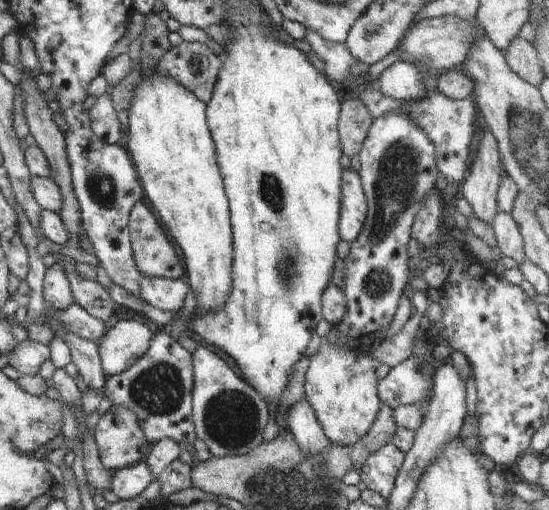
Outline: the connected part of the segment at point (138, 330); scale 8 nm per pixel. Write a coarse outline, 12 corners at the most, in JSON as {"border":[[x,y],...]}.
{"border":[[134,319],[117,321],[99,340],[104,374],[126,371],[153,332]]}

